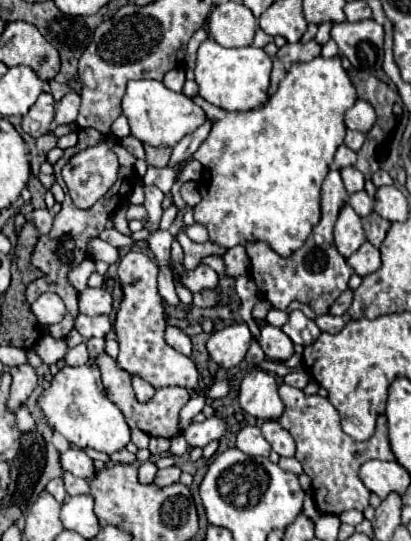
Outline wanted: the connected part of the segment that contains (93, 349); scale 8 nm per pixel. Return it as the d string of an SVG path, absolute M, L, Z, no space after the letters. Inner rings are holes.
M91 337L89 341L89 361L81 367L65 365L53 375L49 387L43 389L43 395L37 399L37 405L47 421L47 425L61 433L71 445L79 449L95 449L101 453L117 453L131 441L131 429L123 419L121 409L109 401L105 387L101 385L101 373L95 359L105 353L105 339Z

